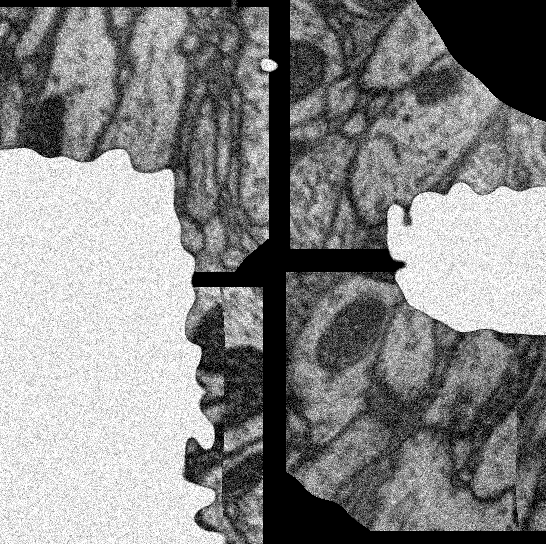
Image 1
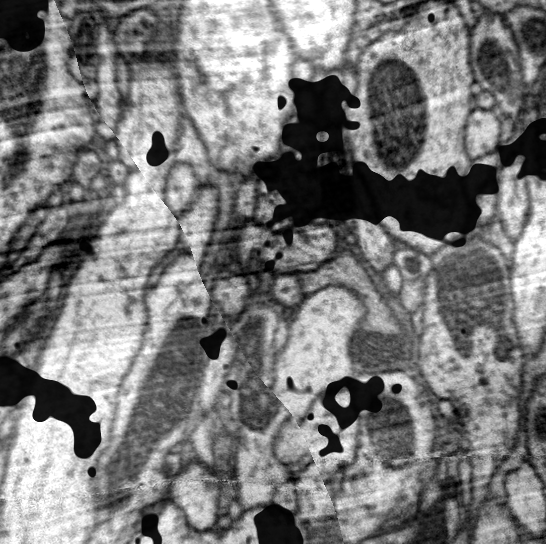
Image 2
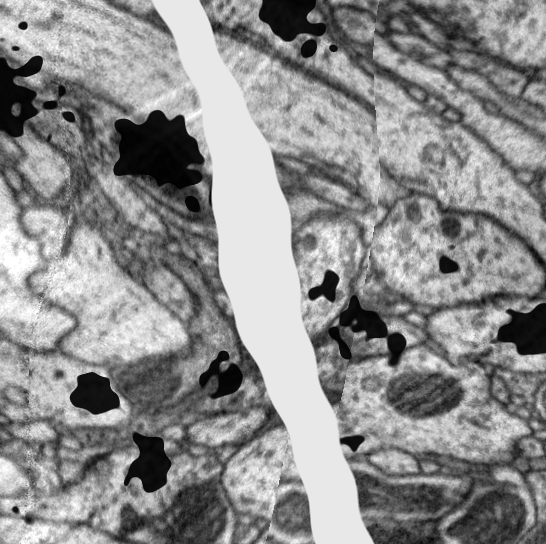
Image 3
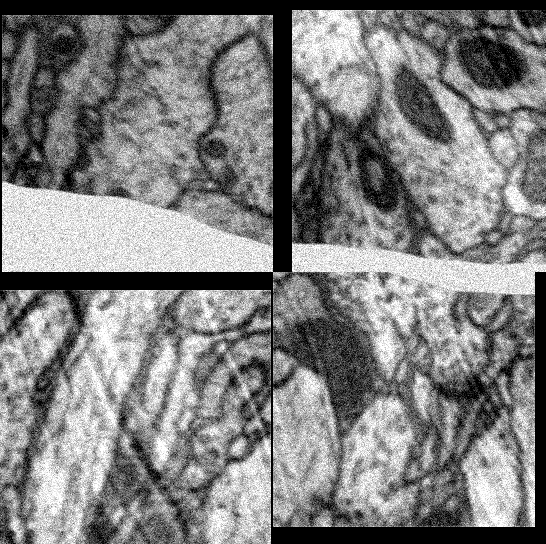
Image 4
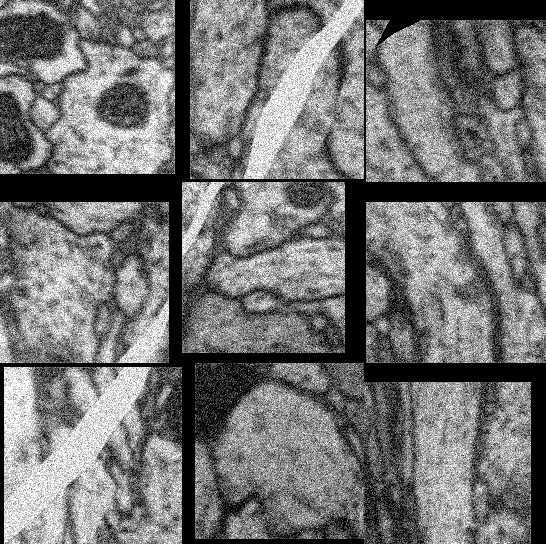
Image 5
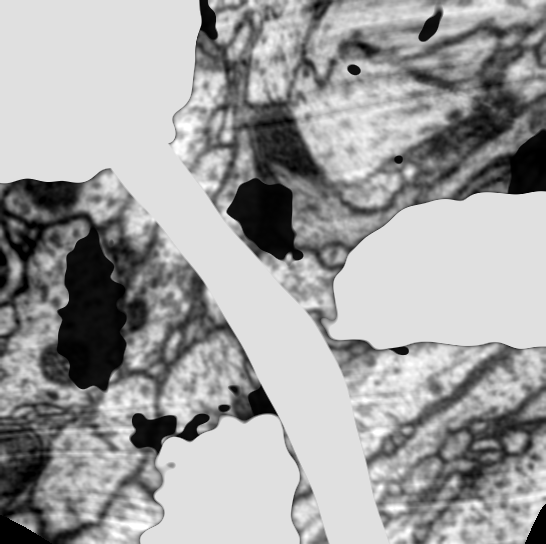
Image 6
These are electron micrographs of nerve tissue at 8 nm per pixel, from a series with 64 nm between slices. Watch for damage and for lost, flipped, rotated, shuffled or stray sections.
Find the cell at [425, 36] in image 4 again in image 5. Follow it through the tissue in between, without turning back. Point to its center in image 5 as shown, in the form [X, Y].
[85, 24]

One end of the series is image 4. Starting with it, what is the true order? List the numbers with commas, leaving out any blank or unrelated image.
4, 5, 6, 3, 2, 1

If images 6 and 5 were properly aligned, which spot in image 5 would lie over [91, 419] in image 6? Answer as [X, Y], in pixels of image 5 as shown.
[203, 59]

